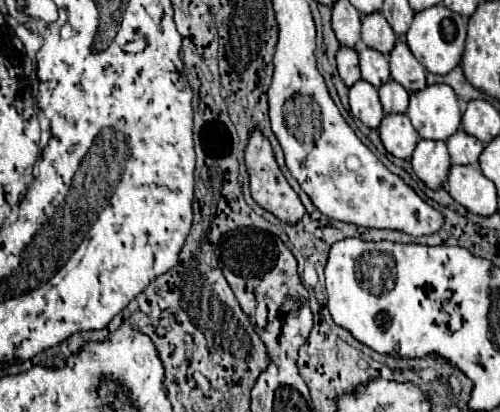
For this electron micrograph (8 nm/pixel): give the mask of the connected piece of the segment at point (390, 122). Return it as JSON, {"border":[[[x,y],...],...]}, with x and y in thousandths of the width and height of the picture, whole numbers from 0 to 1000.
{"border":[[[770,277],[758,301],[758,330],[774,369],[810,388],[822,383],[826,354],[834,354],[838,340],[838,325],[826,316],[814,277]]]}

